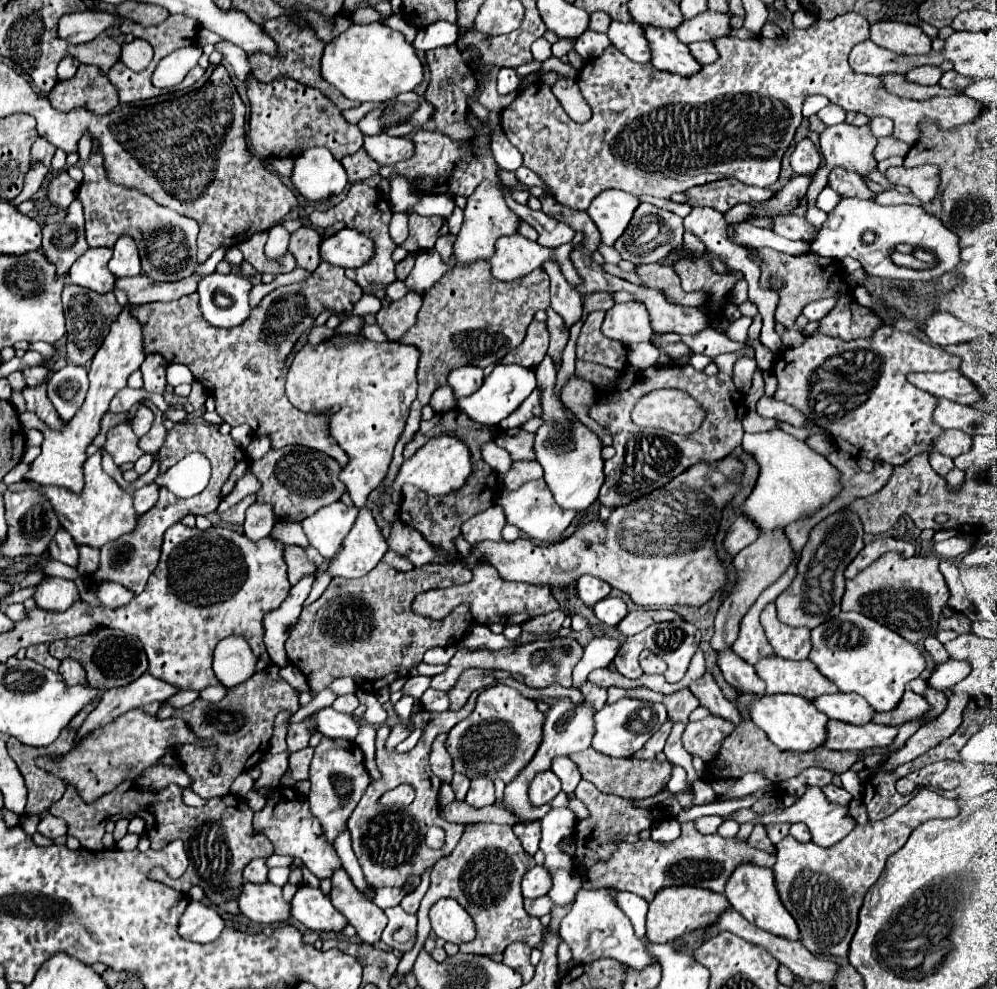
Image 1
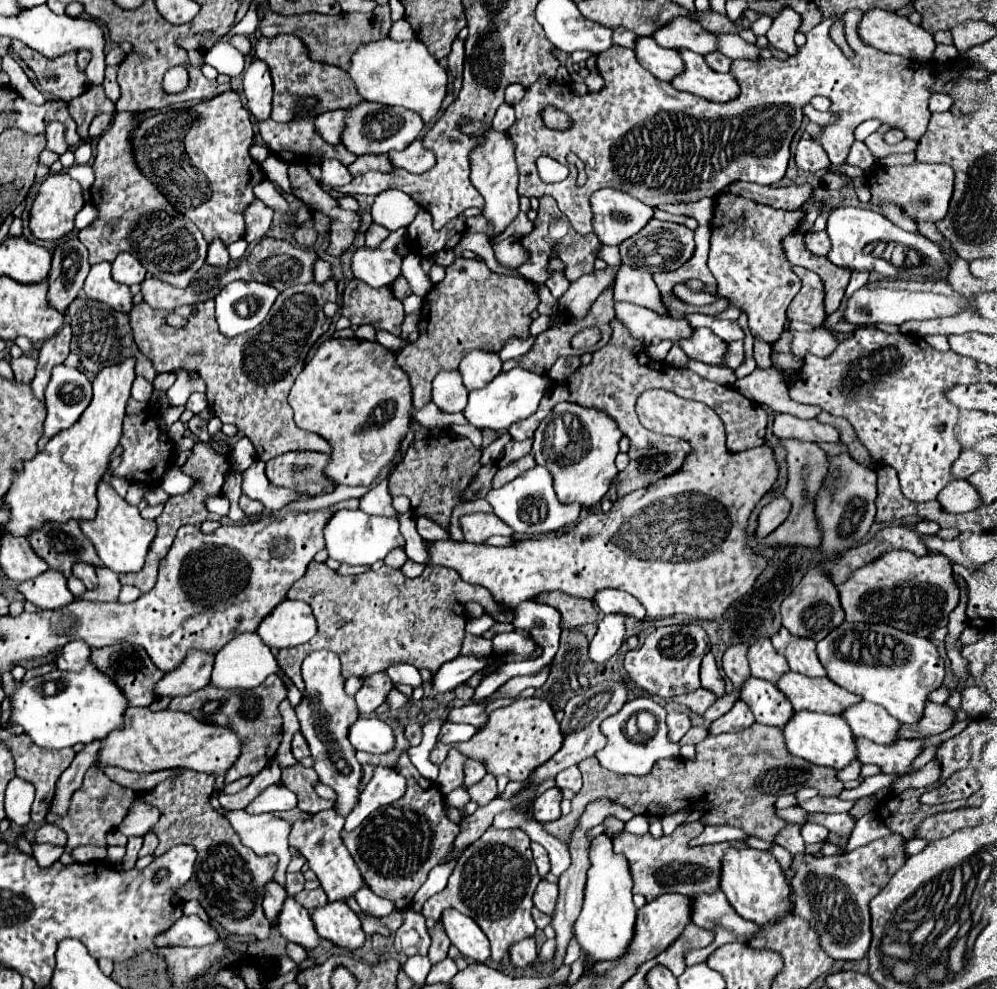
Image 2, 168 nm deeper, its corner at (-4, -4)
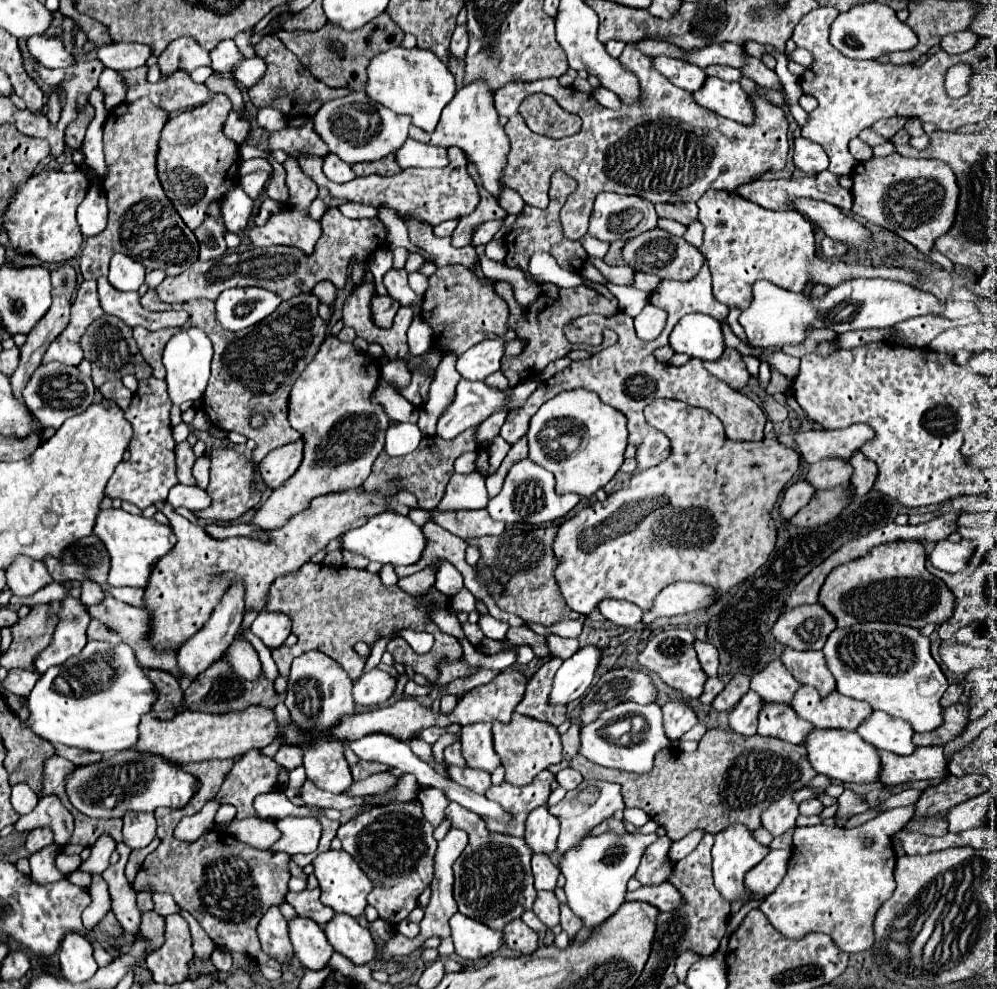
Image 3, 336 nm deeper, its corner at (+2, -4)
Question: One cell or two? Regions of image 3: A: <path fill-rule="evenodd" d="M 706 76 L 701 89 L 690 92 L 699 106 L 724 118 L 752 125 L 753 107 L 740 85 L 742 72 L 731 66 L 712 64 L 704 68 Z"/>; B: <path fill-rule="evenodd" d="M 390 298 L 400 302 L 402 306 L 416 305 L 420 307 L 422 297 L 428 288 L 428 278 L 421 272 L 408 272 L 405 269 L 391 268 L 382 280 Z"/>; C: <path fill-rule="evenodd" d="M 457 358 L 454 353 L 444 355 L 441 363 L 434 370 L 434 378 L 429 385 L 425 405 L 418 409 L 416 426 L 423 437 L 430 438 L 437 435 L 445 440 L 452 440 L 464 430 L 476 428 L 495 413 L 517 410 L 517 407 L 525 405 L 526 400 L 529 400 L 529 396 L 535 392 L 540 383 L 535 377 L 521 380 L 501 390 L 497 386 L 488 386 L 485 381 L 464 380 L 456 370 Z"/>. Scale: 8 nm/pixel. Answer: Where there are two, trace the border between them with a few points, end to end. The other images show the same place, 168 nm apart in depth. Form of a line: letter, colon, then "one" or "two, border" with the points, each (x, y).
A: two, border (708, 76), (713, 75), (726, 81), (739, 81)
B: two, border (408, 274), (408, 286), (416, 295), (422, 296)
C: two, border (462, 379), (456, 385), (453, 400), (436, 421), (436, 434)

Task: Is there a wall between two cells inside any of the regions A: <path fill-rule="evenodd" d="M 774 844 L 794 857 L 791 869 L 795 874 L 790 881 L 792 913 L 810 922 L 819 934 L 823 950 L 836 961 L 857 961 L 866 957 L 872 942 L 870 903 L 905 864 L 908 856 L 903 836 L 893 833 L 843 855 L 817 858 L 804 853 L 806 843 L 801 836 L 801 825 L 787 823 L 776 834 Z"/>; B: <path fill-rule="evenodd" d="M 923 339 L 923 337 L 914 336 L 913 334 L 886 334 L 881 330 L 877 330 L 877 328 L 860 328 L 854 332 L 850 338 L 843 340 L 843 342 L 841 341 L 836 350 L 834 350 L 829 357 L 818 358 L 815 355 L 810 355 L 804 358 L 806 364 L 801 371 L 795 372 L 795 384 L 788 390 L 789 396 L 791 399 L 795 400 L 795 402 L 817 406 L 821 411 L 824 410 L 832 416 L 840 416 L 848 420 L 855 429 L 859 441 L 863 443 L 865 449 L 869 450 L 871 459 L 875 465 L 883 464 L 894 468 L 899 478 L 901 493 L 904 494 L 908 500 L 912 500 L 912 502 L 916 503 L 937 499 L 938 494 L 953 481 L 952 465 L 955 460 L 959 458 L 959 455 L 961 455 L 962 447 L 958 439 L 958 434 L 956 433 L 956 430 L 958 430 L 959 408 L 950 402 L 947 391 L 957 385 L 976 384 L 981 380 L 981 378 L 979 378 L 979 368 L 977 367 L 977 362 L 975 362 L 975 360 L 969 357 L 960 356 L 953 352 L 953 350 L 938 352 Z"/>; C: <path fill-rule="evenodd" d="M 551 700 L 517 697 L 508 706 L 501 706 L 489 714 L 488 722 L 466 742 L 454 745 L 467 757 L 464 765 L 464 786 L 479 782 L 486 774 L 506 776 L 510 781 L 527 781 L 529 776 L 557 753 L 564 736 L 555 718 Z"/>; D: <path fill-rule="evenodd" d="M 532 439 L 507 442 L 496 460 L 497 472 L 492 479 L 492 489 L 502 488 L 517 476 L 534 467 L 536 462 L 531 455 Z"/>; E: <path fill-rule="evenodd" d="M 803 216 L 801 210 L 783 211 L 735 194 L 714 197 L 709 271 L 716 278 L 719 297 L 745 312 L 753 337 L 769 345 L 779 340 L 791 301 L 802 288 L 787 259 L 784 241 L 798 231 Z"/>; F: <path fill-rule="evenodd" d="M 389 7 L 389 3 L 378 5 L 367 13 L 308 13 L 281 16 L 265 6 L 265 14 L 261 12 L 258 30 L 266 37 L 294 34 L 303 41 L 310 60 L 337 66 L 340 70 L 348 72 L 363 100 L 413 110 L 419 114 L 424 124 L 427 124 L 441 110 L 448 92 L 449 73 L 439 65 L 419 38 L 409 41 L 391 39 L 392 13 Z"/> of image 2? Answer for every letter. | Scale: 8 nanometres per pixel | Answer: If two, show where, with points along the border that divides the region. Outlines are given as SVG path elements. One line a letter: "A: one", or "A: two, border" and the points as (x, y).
A: one
B: one
C: two, border (467, 758), (480, 759), (488, 773)
D: two, border (529, 453), (526, 453), (509, 465), (498, 467)
E: one
F: two, border (389, 37), (369, 41), (360, 46), (350, 59), (348, 71)

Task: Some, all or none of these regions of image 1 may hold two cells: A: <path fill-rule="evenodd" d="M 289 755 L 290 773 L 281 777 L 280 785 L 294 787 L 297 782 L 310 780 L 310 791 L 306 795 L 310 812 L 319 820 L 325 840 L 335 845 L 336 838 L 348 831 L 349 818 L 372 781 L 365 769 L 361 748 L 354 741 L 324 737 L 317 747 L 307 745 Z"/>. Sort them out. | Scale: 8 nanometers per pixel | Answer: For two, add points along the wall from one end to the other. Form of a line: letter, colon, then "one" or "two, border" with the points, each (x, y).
A: two, border (314, 747), (308, 766), (308, 778)

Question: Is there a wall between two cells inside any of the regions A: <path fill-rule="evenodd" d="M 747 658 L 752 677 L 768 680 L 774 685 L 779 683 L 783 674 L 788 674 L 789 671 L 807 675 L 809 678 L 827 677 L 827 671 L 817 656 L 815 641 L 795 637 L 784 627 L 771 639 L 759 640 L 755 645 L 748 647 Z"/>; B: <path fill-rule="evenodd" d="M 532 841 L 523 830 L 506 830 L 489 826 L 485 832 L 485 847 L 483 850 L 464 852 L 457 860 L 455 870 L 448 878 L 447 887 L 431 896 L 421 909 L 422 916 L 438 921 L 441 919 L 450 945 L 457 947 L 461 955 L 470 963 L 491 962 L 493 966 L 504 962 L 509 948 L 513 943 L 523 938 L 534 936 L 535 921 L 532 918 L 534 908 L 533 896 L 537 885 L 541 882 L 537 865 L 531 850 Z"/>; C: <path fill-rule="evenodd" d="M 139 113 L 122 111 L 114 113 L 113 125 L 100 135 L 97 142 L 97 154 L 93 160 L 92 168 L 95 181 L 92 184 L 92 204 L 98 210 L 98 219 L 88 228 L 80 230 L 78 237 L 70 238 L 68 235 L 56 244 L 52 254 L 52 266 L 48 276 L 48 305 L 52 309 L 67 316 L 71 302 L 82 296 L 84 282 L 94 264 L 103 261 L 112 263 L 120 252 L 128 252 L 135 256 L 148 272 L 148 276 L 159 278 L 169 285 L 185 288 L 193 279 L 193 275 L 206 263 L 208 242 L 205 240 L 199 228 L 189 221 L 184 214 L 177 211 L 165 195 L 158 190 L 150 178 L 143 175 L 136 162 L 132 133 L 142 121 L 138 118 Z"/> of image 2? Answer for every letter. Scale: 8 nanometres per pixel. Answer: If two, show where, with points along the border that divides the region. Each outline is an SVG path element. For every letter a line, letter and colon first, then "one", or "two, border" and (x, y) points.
A: two, border (770, 639), (774, 648), (786, 660), (790, 670)
B: two, border (440, 918), (439, 916), (448, 908), (458, 909), (467, 915), (490, 943), (489, 961)
C: two, border (78, 237), (77, 239), (87, 250), (87, 260), (91, 266)

